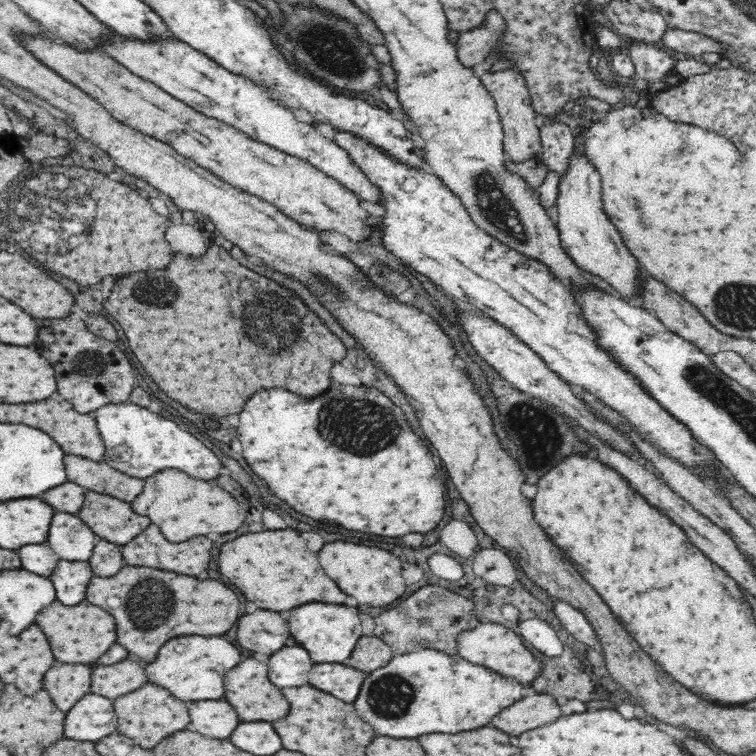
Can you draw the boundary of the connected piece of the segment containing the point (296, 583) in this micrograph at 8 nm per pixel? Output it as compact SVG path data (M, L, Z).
M264 530L242 534L220 548L218 568L220 574L238 586L248 600L256 602L258 608L284 612L310 600L356 606L354 598L346 596L334 584L334 580L324 574L316 554L306 548L306 540L302 540L294 530Z

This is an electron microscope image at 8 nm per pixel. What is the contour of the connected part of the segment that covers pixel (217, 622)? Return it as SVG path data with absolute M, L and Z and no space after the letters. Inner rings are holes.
M126 566L122 572L110 578L94 576L88 584L86 598L96 606L106 608L116 618L118 644L146 663L153 661L158 648L174 636L220 636L228 632L236 624L240 612L238 596L222 582L200 582L192 576L182 576L176 572L160 572L154 568L134 566ZM148 580L152 580L152 586Z

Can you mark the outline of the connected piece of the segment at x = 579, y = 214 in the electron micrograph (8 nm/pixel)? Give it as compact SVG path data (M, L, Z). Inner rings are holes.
M573 151L569 167L561 174L558 183L555 221L560 231L560 243L578 267L600 278L617 296L639 304L638 262L630 256L620 234L606 218L600 198L600 174L586 158L585 154Z

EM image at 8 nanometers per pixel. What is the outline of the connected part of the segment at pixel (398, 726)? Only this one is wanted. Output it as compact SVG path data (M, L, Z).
M431 648L394 654L390 664L367 673L356 698L356 710L376 734L418 738L432 732L462 732L486 726L500 710L522 699L524 685L485 666Z

